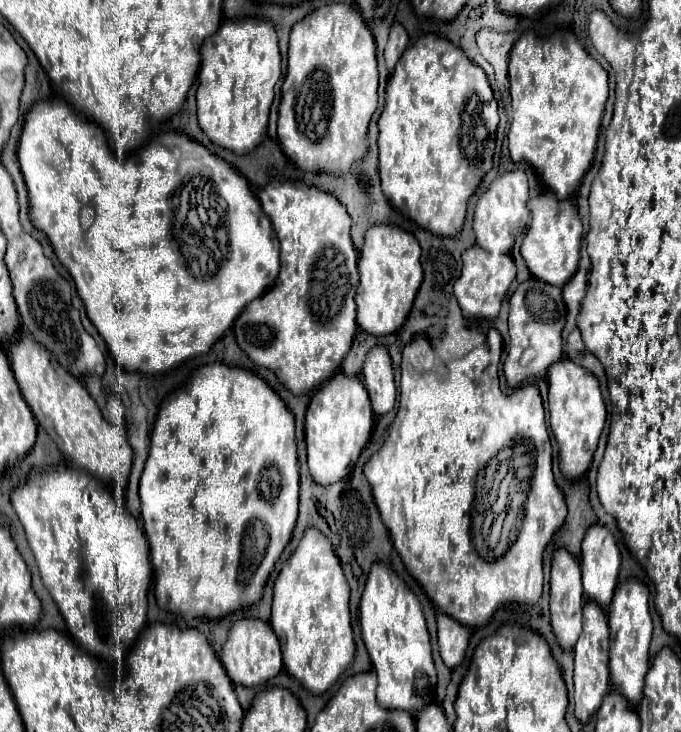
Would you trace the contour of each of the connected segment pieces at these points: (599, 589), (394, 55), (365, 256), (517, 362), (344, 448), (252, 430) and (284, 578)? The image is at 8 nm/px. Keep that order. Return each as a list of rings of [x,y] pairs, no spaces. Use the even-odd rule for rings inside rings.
[[[595,524],[587,530],[581,548],[583,592],[589,600],[595,600],[595,604],[607,608],[613,600],[621,566],[621,554],[613,534],[605,526]]]
[[[393,24],[391,36],[389,36],[389,42],[387,42],[387,48],[385,48],[385,60],[387,60],[387,70],[389,72],[393,72],[397,60],[405,52],[407,44],[409,44],[409,36],[407,36],[405,28],[401,24]]]
[[[377,224],[367,230],[365,244],[359,252],[361,286],[357,288],[357,322],[373,336],[393,334],[405,322],[415,294],[423,280],[423,268],[419,262],[421,246],[417,238],[397,226]]]
[[[537,278],[523,282],[511,296],[509,304],[511,304],[511,310],[509,310],[511,346],[503,364],[503,374],[505,374],[507,386],[513,388],[531,376],[545,374],[551,364],[561,360],[563,356],[561,332],[565,326],[567,308],[561,298],[561,288]]]
[[[337,374],[315,396],[307,408],[305,418],[305,444],[307,444],[307,460],[309,460],[309,474],[315,484],[327,488],[335,482],[341,482],[351,474],[355,468],[361,450],[371,438],[375,424],[375,416],[371,410],[371,402],[363,382],[359,378],[349,378],[345,374]]]
[[[223,362],[209,364],[196,369],[179,390],[175,390],[163,400],[159,408],[157,422],[151,432],[151,450],[145,462],[145,470],[139,480],[139,494],[141,494],[141,516],[143,516],[143,530],[151,546],[151,564],[153,564],[153,578],[155,578],[155,598],[157,604],[165,610],[181,614],[183,618],[209,618],[219,620],[239,608],[257,604],[263,598],[265,582],[273,572],[275,562],[279,560],[281,552],[291,540],[295,522],[297,522],[297,506],[299,506],[299,464],[297,464],[297,446],[295,446],[295,422],[293,414],[285,406],[285,402],[269,388],[265,380],[257,374],[227,366]]]
[[[315,528],[305,530],[297,550],[275,580],[271,628],[279,638],[285,670],[311,694],[323,694],[353,662],[349,586],[331,542]]]

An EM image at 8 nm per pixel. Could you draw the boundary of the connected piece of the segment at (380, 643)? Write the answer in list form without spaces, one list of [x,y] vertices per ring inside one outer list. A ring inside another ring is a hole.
[[[375,564],[371,568],[361,608],[359,608],[359,622],[363,632],[363,642],[369,650],[373,670],[377,672],[379,686],[377,686],[377,700],[385,710],[405,710],[409,714],[417,714],[427,704],[435,700],[435,686],[437,686],[437,672],[433,662],[431,650],[431,636],[427,632],[427,622],[423,618],[421,602],[411,592],[411,588],[385,564]],[[415,676],[427,676],[427,688],[419,694],[415,690]]]

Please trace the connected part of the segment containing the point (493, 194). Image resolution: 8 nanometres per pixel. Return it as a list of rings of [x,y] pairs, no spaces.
[[[525,170],[505,172],[503,176],[495,178],[491,182],[489,190],[481,194],[481,198],[477,200],[477,206],[475,206],[473,230],[477,236],[477,244],[487,252],[509,254],[515,244],[515,238],[521,234],[521,230],[529,222],[527,202],[529,202],[529,182],[527,182]]]

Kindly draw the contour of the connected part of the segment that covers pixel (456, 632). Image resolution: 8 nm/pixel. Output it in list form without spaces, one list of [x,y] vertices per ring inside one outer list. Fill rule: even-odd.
[[[437,616],[437,636],[439,636],[439,652],[443,662],[449,668],[457,668],[465,660],[467,644],[469,644],[469,628],[451,620],[449,616]]]

